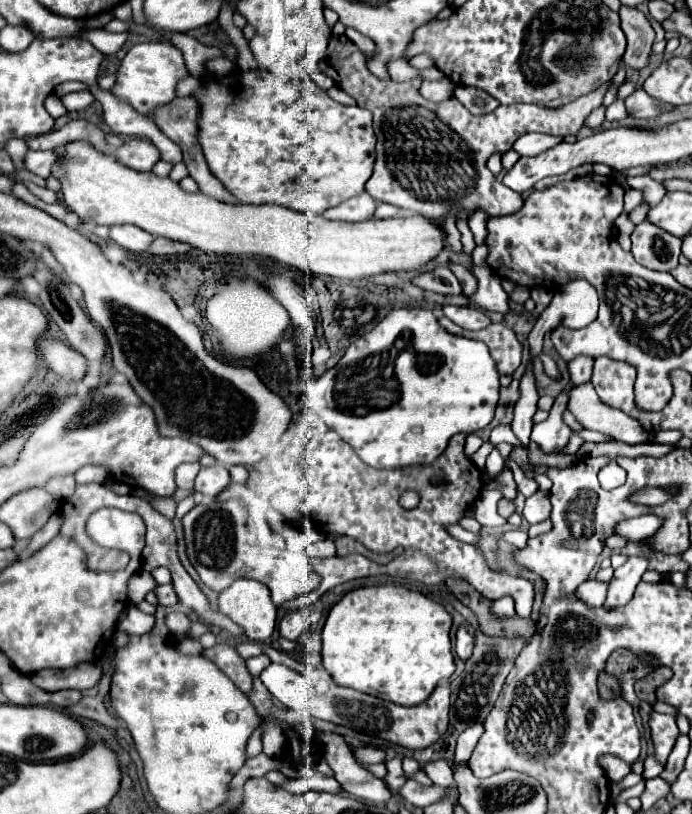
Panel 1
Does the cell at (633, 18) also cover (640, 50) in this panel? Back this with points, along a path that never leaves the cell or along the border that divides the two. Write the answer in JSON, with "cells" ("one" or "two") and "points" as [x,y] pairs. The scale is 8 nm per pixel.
{"cells":"one","points":[[644,39]]}

